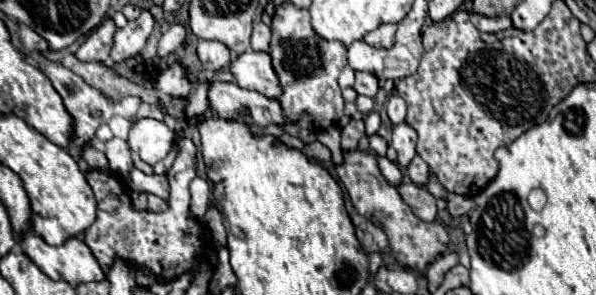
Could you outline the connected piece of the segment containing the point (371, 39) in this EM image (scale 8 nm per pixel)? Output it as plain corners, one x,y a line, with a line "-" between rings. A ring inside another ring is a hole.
381,24
377,30
369,32
363,40
375,48
391,48
395,44
397,24

